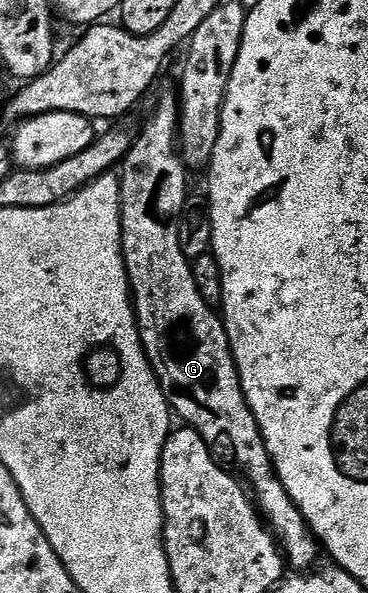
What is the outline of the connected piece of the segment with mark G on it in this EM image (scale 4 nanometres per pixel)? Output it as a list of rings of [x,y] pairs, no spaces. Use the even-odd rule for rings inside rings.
[[[176,95],[165,96],[158,102],[157,109],[150,114],[149,121],[142,126],[141,133],[136,133],[131,150],[119,165],[121,253],[129,275],[137,329],[141,332],[141,345],[145,357],[153,367],[157,381],[165,392],[165,397],[169,400],[170,409],[176,415],[178,412],[185,419],[182,421],[198,432],[218,457],[226,456],[237,463],[236,471],[243,477],[288,567],[293,570],[309,570],[314,567],[312,564],[317,560],[319,541],[273,469],[273,463],[267,454],[267,446],[263,442],[263,434],[259,430],[259,422],[255,422],[255,414],[251,414],[251,406],[247,406],[247,398],[243,394],[237,364],[233,361],[233,351],[227,338],[225,321],[215,311],[214,305],[208,304],[203,294],[199,294],[199,286],[195,286],[193,277],[193,265],[183,254],[183,246],[179,242],[181,215],[185,209],[185,202],[191,195],[188,174],[190,175],[187,165],[179,151],[179,100]]]

